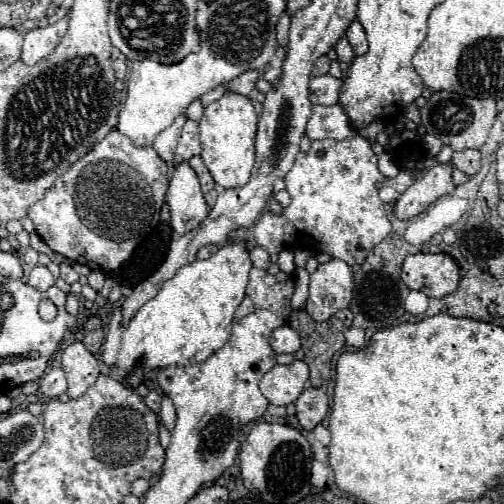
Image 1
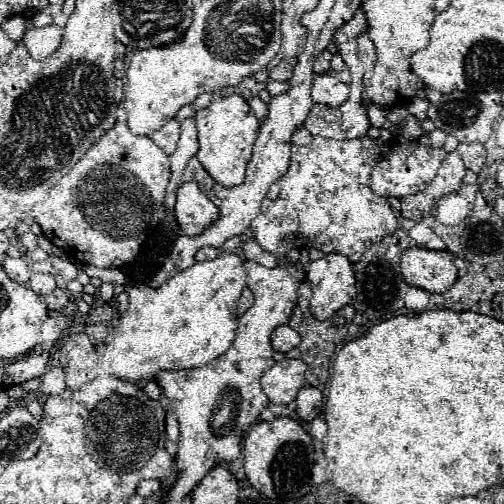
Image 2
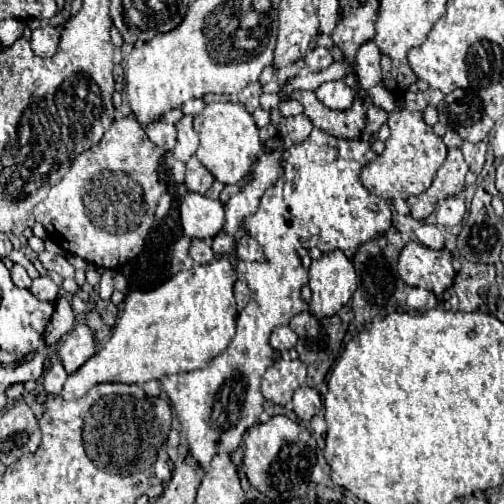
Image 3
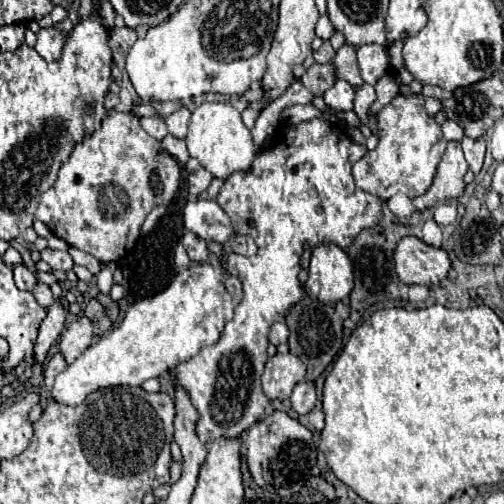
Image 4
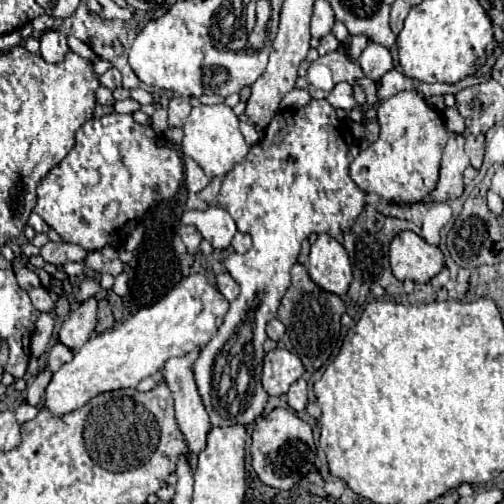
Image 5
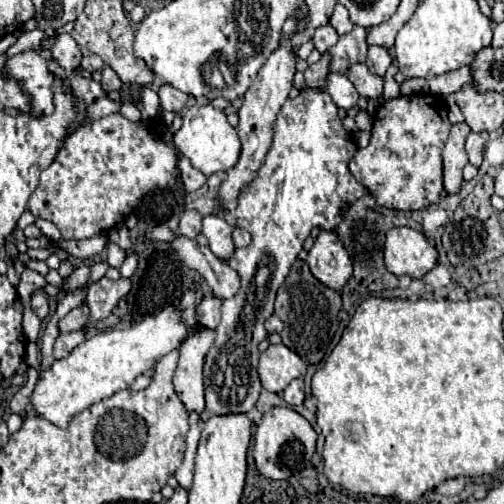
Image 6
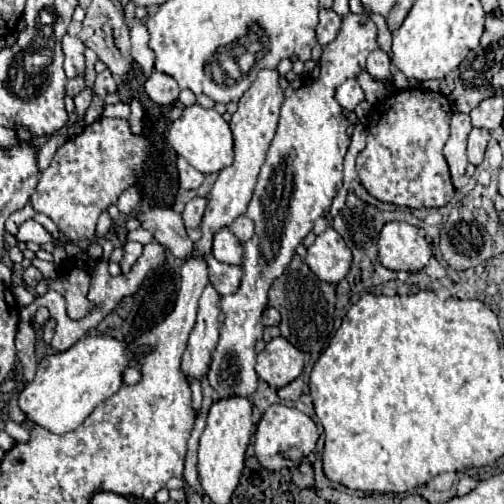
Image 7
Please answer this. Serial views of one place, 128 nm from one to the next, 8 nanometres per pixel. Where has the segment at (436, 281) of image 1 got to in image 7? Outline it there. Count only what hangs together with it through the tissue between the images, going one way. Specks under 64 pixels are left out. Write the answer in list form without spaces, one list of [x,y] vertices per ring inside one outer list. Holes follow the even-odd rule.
[[[386,222],[378,238],[378,258],[386,268],[420,272],[432,258],[432,248],[408,222]]]

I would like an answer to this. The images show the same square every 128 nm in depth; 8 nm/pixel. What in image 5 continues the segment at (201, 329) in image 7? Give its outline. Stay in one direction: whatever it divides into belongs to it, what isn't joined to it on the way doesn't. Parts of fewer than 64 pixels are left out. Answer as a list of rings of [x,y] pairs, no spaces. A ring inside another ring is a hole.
[[[196,346],[192,352],[180,358],[170,358],[162,370],[164,380],[176,402],[178,426],[184,432],[188,450],[192,454],[198,454],[200,448],[204,448],[204,440],[210,428],[208,414],[204,410],[202,398],[194,382],[194,372],[192,372],[192,364],[196,362],[198,352],[200,346]]]

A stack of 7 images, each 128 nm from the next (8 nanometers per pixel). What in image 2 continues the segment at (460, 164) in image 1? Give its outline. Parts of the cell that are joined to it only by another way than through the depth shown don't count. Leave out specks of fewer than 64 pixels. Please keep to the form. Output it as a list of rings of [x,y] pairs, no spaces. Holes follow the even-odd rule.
[[[458,144],[458,152],[462,154],[466,168],[478,174],[484,164],[484,146],[482,144]]]

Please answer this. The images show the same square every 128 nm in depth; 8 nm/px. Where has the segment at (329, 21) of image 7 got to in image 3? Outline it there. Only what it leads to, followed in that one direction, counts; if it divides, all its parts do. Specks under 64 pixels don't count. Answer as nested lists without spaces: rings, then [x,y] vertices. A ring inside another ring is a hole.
[[[314,46],[314,48],[310,48],[310,52],[306,54],[304,62],[306,62],[306,66],[308,66],[310,70],[316,72],[316,70],[324,70],[324,68],[328,68],[328,66],[334,62],[334,58],[332,58],[332,54],[330,54],[328,48]]]

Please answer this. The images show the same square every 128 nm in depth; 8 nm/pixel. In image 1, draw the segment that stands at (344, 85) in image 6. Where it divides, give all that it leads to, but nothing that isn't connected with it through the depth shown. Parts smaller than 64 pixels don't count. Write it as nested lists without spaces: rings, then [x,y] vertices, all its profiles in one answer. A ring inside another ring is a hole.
[[[324,74],[324,76],[312,76],[310,78],[310,100],[312,104],[336,104],[338,102],[338,94],[342,88],[342,80]]]

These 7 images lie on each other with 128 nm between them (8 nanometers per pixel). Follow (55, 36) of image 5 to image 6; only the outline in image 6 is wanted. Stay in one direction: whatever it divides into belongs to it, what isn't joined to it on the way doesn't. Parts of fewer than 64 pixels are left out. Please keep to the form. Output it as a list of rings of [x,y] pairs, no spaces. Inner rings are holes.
[[[60,34],[56,38],[56,44],[52,48],[52,56],[54,60],[66,70],[66,72],[74,72],[80,66],[82,60],[82,52],[80,46],[76,44],[76,40],[70,34]]]

